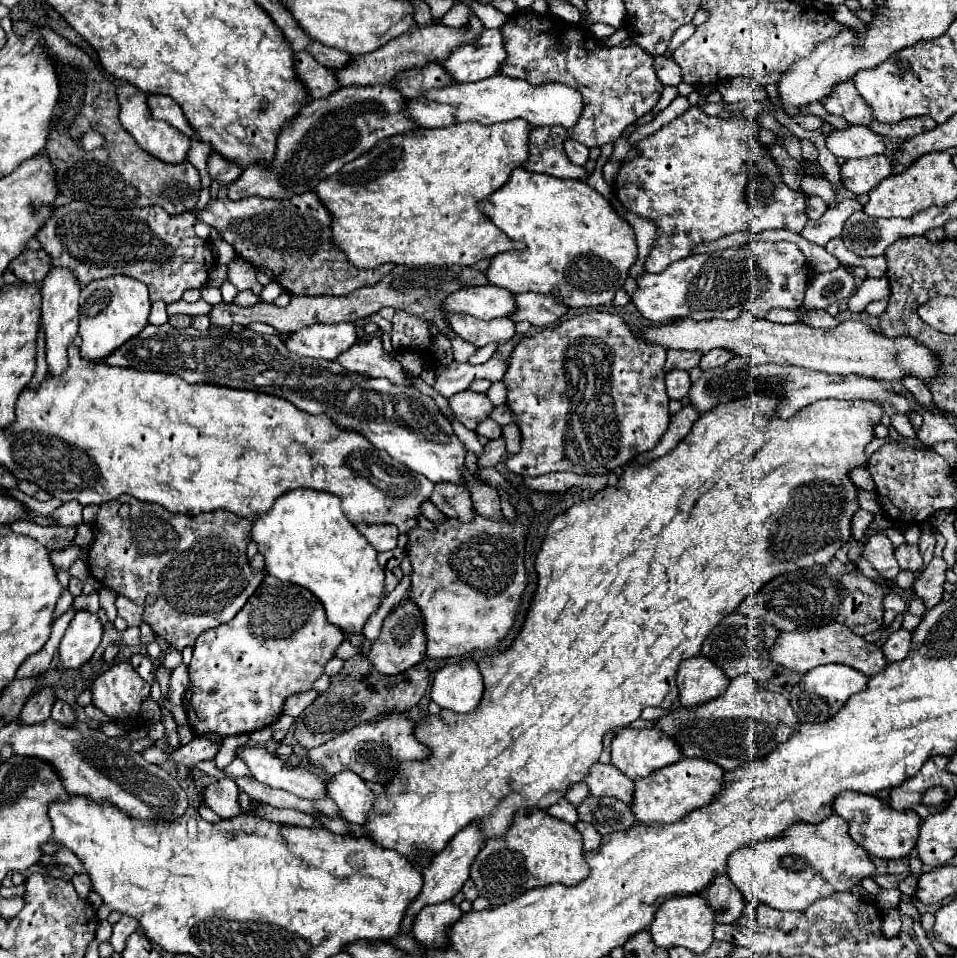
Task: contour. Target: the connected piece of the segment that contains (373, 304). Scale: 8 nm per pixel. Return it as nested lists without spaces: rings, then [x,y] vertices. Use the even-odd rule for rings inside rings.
[[[395,266],[383,280],[373,286],[363,286],[349,296],[291,296],[291,302],[285,308],[275,304],[257,302],[247,308],[239,308],[235,304],[221,302],[214,305],[209,313],[210,322],[220,327],[230,328],[234,324],[249,326],[251,322],[263,322],[273,326],[277,332],[297,332],[301,328],[309,328],[311,324],[339,324],[339,322],[355,322],[365,318],[373,312],[379,312],[385,306],[405,310],[411,316],[419,316],[431,320],[433,324],[439,322],[439,306],[441,296],[461,290],[465,286],[483,286],[487,278],[483,272],[477,272],[469,266],[425,266],[425,268],[409,268],[409,266]]]

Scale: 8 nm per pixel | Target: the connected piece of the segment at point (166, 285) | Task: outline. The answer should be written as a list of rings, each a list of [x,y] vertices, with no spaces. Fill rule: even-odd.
[[[69,202],[53,210],[35,238],[53,258],[51,264],[71,268],[81,286],[123,274],[145,282],[151,302],[177,302],[185,290],[201,288],[207,282],[209,268],[215,266],[211,246],[197,238],[193,230],[195,220],[193,212],[171,216],[161,206],[117,210]]]

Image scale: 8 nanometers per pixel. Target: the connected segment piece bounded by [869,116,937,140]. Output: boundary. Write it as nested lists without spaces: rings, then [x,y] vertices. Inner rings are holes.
[[[917,116],[917,118],[907,118],[907,120],[901,120],[897,124],[881,124],[881,122],[871,122],[869,128],[879,134],[879,136],[887,136],[887,138],[913,138],[921,132],[927,132],[931,128],[935,128],[937,122],[927,118],[927,116]]]

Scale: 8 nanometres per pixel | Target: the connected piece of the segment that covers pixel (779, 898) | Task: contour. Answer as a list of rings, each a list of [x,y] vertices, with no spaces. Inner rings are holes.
[[[829,816],[819,824],[795,824],[783,832],[783,838],[759,842],[749,848],[741,848],[733,852],[727,860],[725,874],[731,882],[741,890],[745,902],[751,904],[765,904],[775,910],[803,910],[819,898],[825,898],[833,892],[845,892],[859,884],[859,880],[873,876],[875,864],[871,862],[869,854],[859,848],[847,834],[847,824],[839,816]]]

